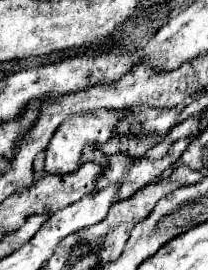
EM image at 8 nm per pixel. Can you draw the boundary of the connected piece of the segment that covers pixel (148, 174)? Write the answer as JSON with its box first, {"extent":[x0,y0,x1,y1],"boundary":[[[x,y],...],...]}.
{"extent":[95,138,189,202],"boundary":[[[181,138],[169,148],[169,152],[163,158],[151,160],[151,162],[133,160],[131,156],[125,156],[125,154],[113,154],[109,158],[109,164],[107,164],[103,176],[99,176],[99,180],[95,184],[95,192],[107,188],[109,184],[119,184],[119,192],[115,196],[115,202],[129,198],[141,186],[151,184],[165,168],[173,166],[181,158],[181,154],[187,146],[189,146],[189,138]]]}

